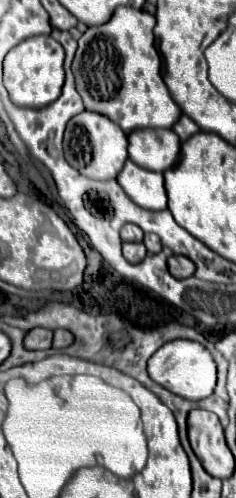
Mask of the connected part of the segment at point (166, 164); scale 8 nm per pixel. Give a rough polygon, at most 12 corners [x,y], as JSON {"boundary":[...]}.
{"boundary":[[172,130],[128,134],[130,160],[164,172],[176,164]]}

